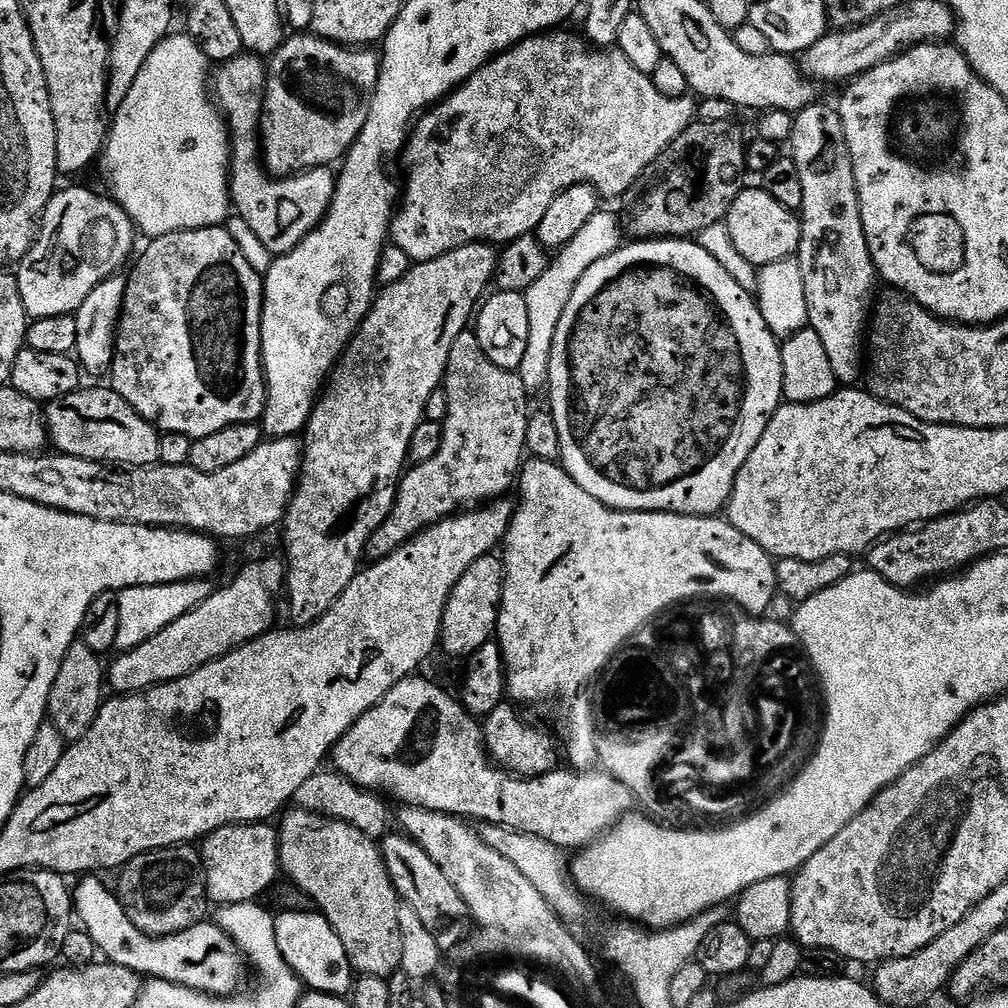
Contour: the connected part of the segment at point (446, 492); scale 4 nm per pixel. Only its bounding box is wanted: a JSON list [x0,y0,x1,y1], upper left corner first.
[366,330,530,562]

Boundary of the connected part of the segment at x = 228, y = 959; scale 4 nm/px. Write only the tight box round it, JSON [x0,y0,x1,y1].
[74,874,246,996]

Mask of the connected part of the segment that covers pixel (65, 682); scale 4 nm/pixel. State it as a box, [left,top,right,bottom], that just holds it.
[47,642,106,742]

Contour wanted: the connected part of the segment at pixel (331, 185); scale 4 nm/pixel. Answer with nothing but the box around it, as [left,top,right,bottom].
[214,54,337,257]

